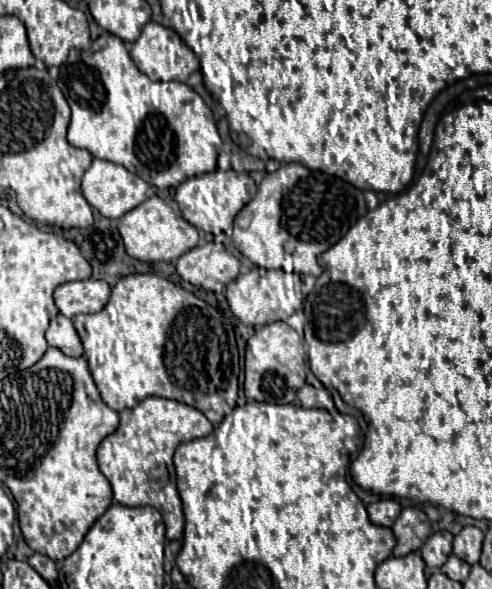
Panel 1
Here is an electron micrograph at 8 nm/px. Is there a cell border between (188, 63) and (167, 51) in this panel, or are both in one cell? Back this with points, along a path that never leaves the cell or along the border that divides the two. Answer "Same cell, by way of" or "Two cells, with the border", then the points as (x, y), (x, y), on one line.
Same cell, by way of (181, 51)

